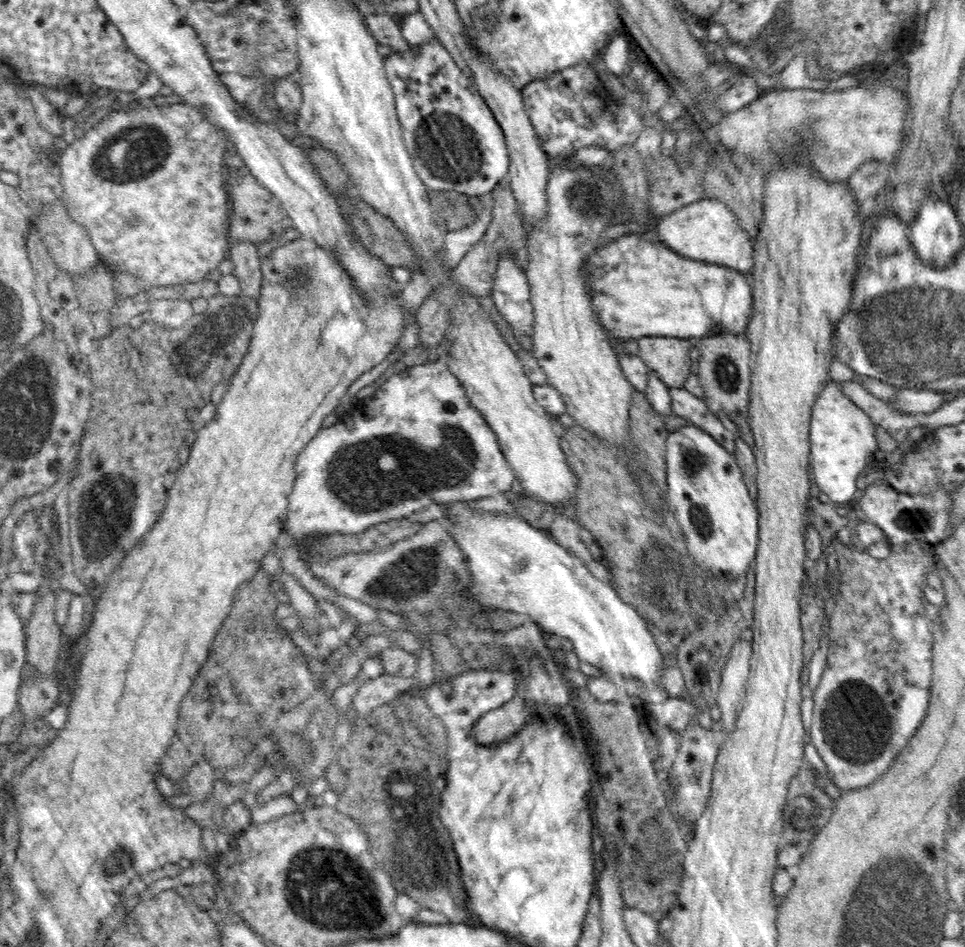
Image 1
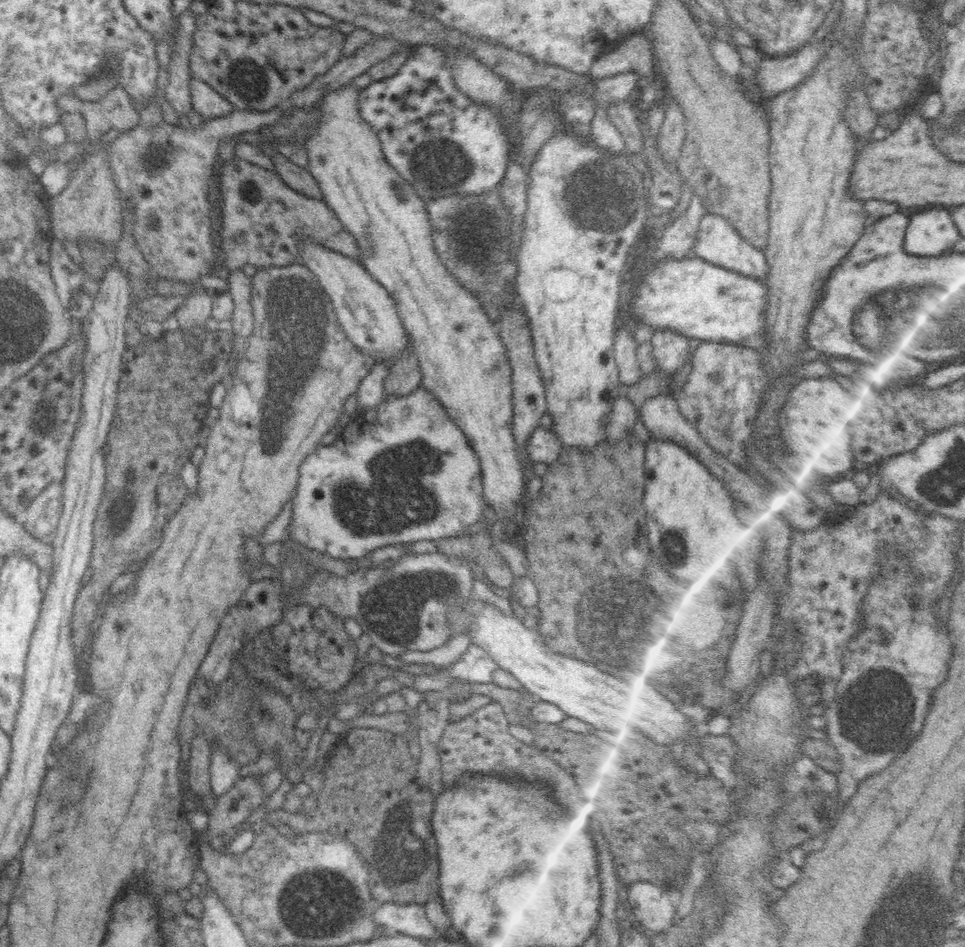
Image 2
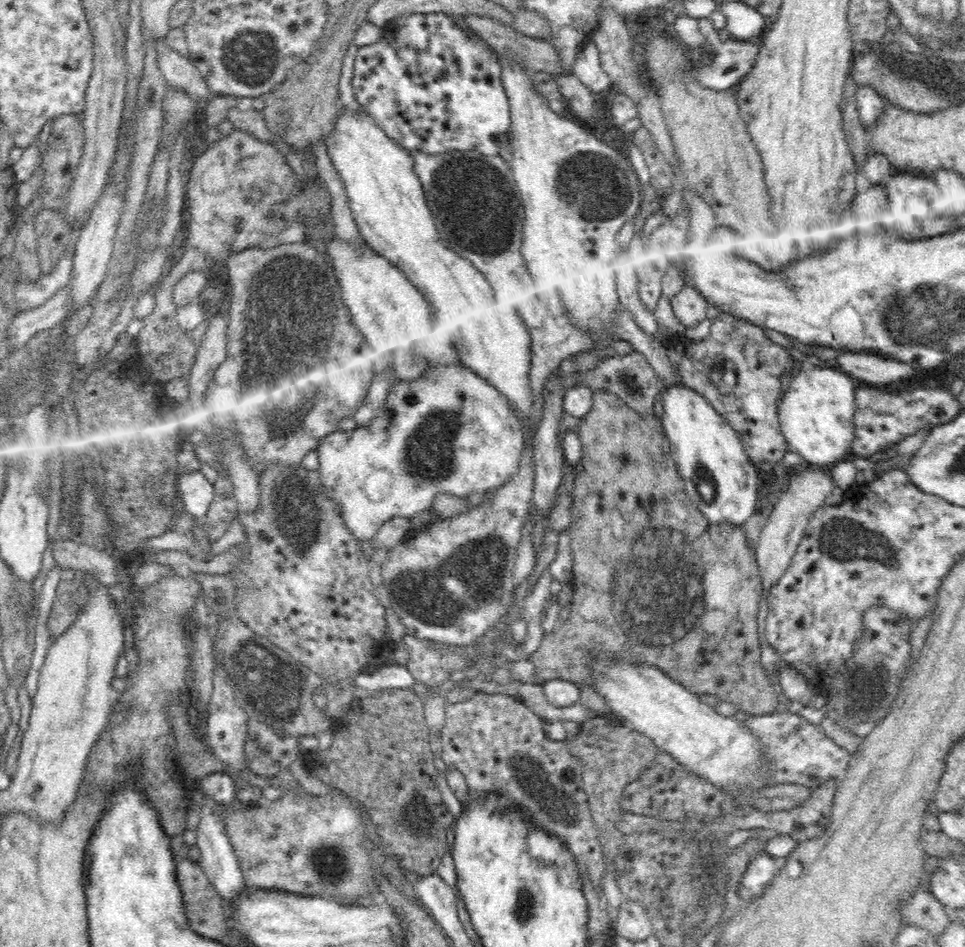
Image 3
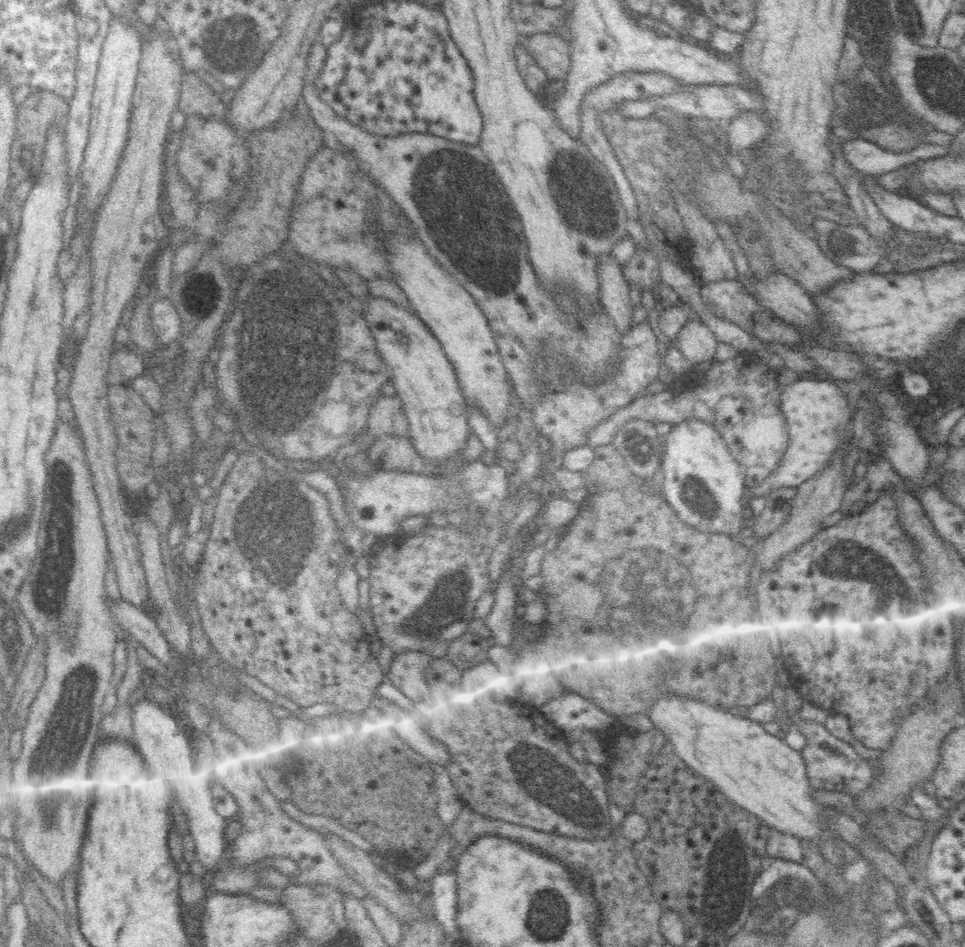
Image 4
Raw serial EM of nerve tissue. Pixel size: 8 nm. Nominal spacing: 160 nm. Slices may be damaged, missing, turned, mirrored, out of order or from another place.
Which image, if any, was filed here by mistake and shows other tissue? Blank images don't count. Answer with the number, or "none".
none

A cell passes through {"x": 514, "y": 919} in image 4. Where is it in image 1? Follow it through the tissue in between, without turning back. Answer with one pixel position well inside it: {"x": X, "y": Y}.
{"x": 520, "y": 813}

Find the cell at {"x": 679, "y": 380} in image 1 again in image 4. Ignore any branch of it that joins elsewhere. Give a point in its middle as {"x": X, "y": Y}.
{"x": 697, "y": 343}

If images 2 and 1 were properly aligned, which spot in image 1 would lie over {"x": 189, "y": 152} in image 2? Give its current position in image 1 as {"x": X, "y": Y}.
{"x": 177, "y": 140}

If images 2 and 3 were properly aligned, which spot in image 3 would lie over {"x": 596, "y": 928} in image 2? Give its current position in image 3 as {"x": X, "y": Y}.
{"x": 588, "y": 944}

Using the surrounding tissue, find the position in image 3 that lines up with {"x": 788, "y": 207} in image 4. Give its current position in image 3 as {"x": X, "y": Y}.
{"x": 787, "y": 180}

